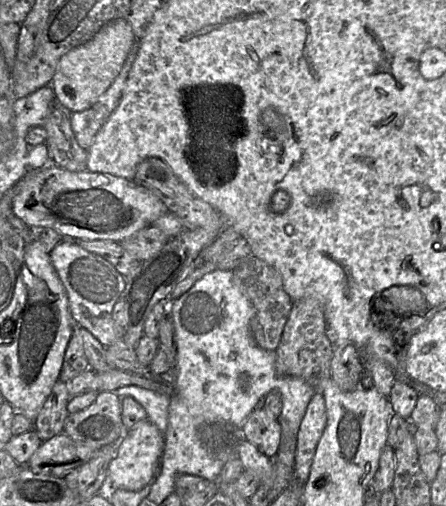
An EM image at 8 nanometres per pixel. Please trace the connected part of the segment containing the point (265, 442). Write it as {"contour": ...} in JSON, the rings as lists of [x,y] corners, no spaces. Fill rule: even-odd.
{"contour":[[[254,409],[246,418],[241,429],[248,441],[260,452],[273,457],[281,442],[281,426],[273,414],[264,409]]]}

